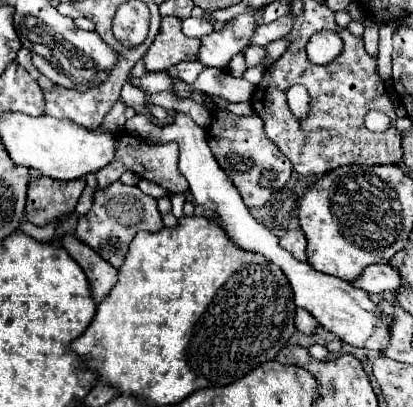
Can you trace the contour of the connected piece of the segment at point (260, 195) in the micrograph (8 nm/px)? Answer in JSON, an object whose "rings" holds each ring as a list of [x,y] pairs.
{"rings":[[[220,111],[214,117],[218,119],[212,121],[210,133],[208,133],[212,155],[216,157],[224,173],[230,177],[230,181],[236,185],[246,207],[250,209],[264,207],[272,195],[272,189],[280,189],[290,179],[290,173],[292,173],[290,159],[286,159],[286,155],[282,155],[274,147],[274,143],[270,143],[270,139],[264,133],[262,119],[256,113],[252,113],[250,117],[242,117],[242,119],[230,119],[236,115]]]}

